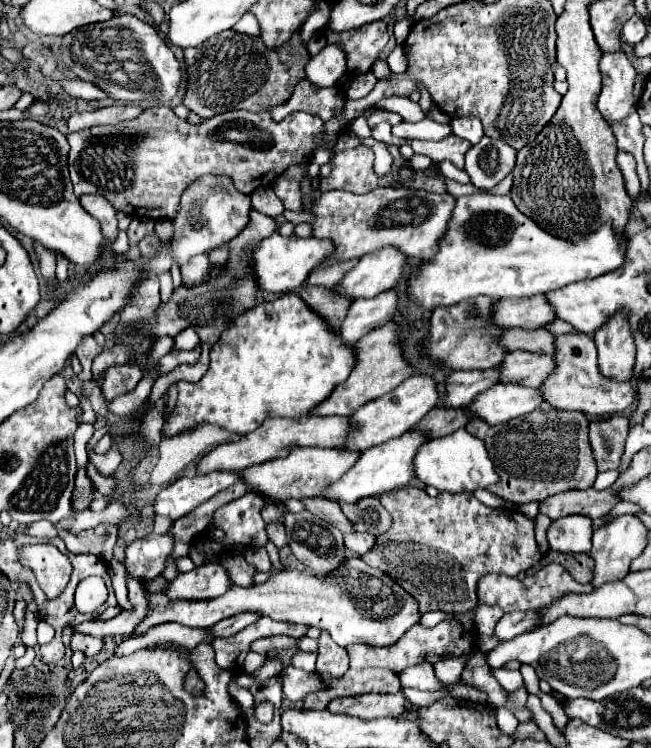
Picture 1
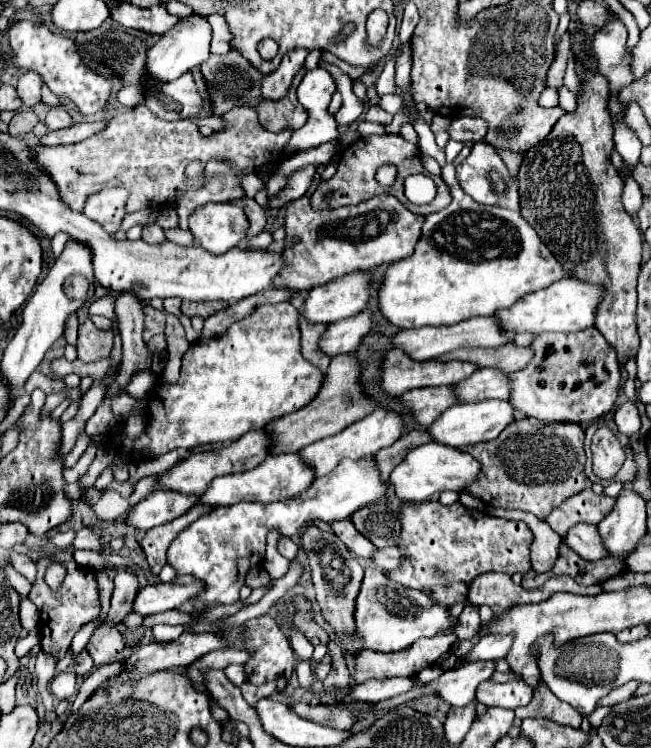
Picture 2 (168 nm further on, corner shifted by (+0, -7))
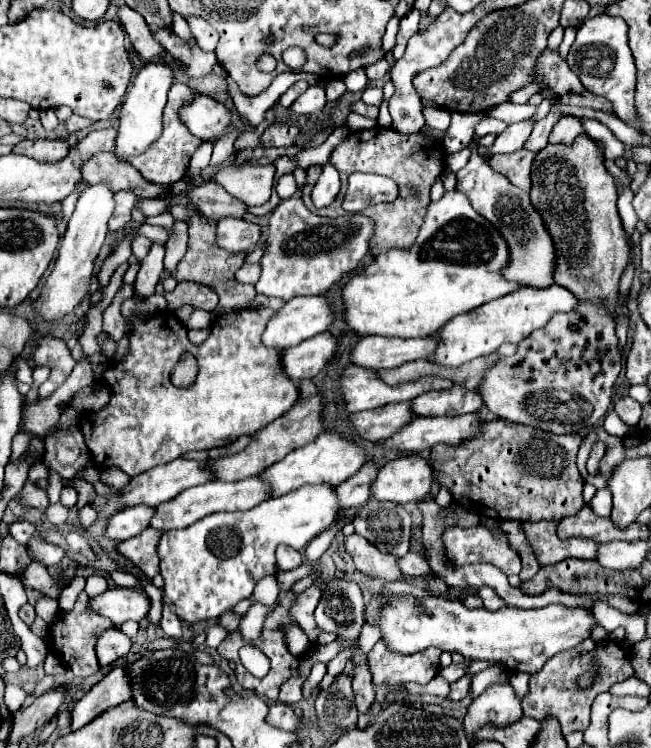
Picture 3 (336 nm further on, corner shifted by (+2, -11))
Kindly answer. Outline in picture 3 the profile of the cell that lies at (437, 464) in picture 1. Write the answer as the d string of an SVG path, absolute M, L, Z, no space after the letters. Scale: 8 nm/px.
M401 456L379 468L371 484L371 498L383 502L419 502L433 482L431 466L421 456Z

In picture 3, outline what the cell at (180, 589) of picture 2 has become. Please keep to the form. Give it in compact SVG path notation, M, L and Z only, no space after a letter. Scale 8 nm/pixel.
M107 588L103 594L89 598L89 610L109 618L117 626L127 620L139 622L149 612L149 596L133 588Z

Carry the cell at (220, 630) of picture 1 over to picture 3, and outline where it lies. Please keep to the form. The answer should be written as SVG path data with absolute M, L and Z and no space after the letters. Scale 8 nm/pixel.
M119 662L99 684L95 684L73 708L71 708L71 732L83 728L93 718L101 716L109 708L115 708L131 700L131 686L125 674L127 662Z

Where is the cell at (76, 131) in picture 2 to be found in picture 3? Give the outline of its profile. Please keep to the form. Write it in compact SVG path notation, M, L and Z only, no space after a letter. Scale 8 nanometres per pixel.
M23 140L13 146L15 154L31 156L39 162L59 162L67 154L67 144L61 140Z

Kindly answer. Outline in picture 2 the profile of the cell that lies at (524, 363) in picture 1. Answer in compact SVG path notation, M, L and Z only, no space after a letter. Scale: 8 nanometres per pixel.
M481 368L467 380L457 384L457 398L459 402L479 402L487 398L499 398L509 400L511 386L509 386L509 374L497 372L497 368Z

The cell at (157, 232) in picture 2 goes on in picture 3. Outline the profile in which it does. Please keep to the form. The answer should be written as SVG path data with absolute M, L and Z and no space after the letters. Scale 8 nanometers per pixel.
M137 236L137 238L131 242L133 256L135 256L137 260L143 260L143 256L147 256L147 252L149 252L151 244L153 244L153 242L151 242L149 238L145 238L145 236Z

